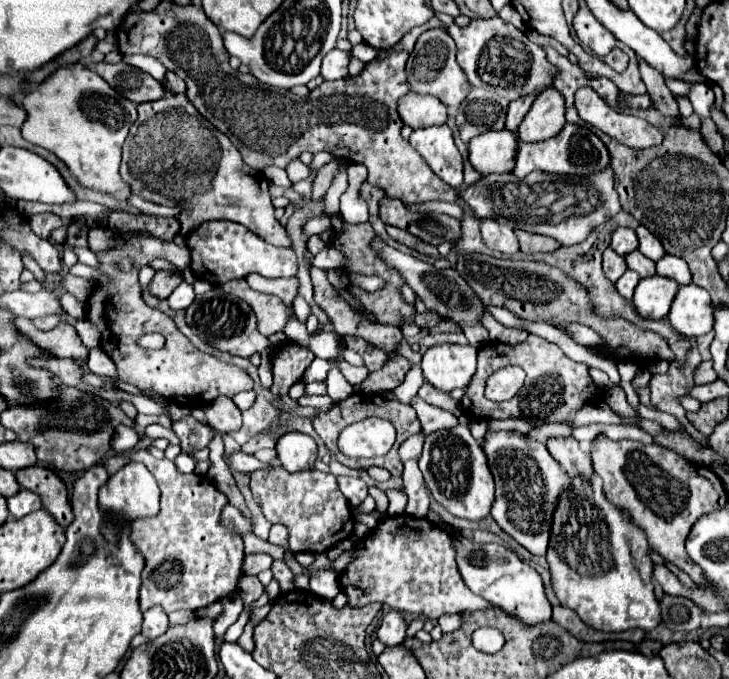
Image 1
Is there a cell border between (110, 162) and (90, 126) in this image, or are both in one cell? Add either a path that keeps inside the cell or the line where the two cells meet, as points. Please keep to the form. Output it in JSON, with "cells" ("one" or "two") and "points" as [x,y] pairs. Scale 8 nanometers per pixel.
{"cells":"one","points":[[106,142]]}

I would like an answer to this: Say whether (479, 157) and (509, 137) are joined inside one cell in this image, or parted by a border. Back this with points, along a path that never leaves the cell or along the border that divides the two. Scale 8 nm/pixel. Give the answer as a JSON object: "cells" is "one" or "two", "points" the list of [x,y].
{"cells":"one","points":[[491,145]]}

